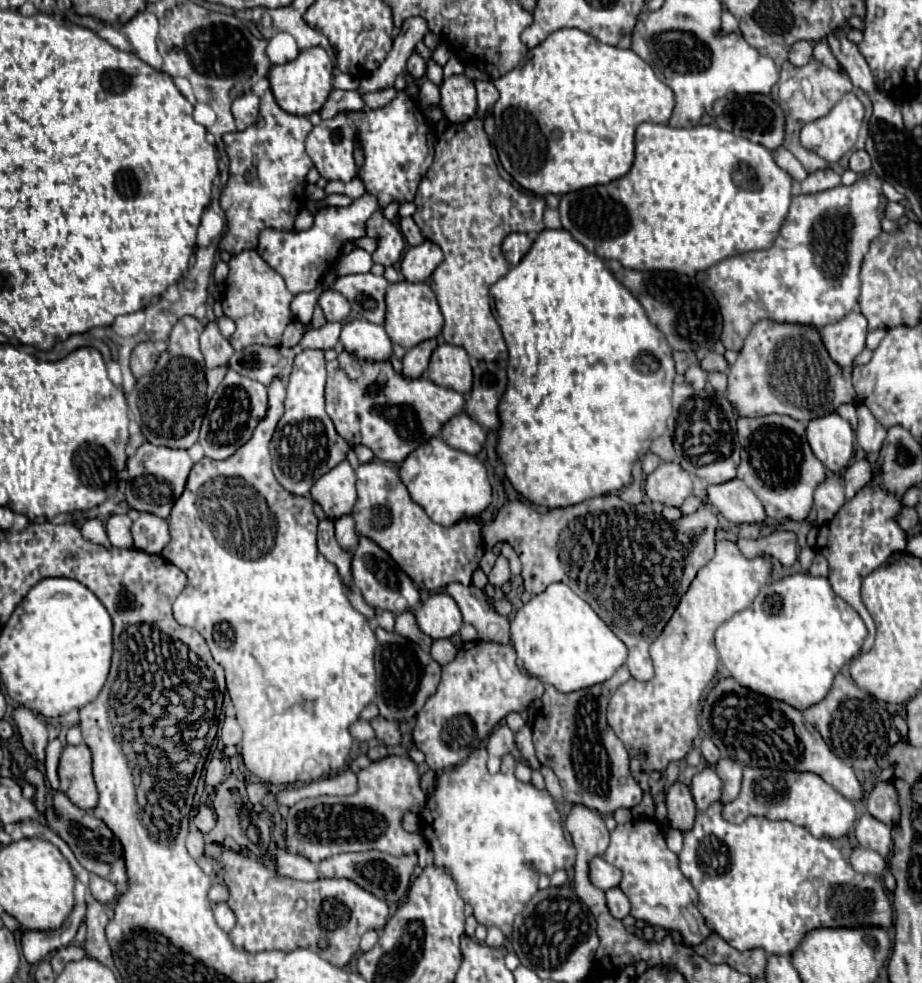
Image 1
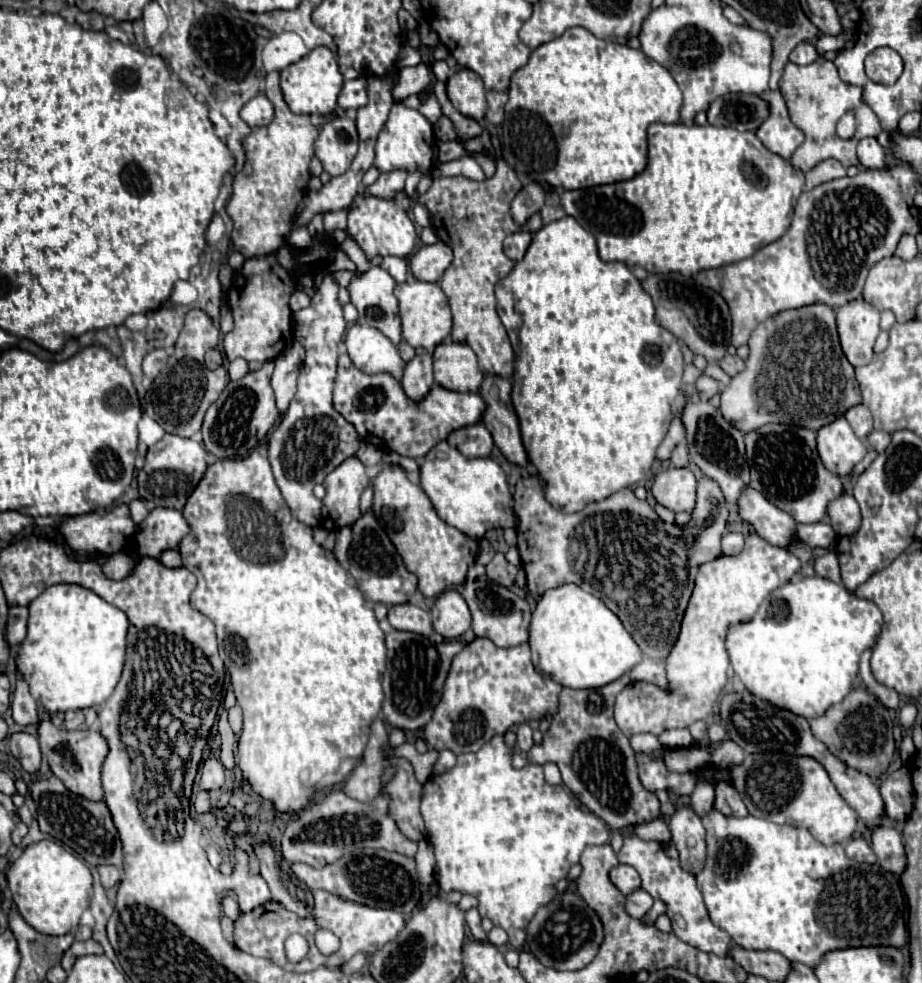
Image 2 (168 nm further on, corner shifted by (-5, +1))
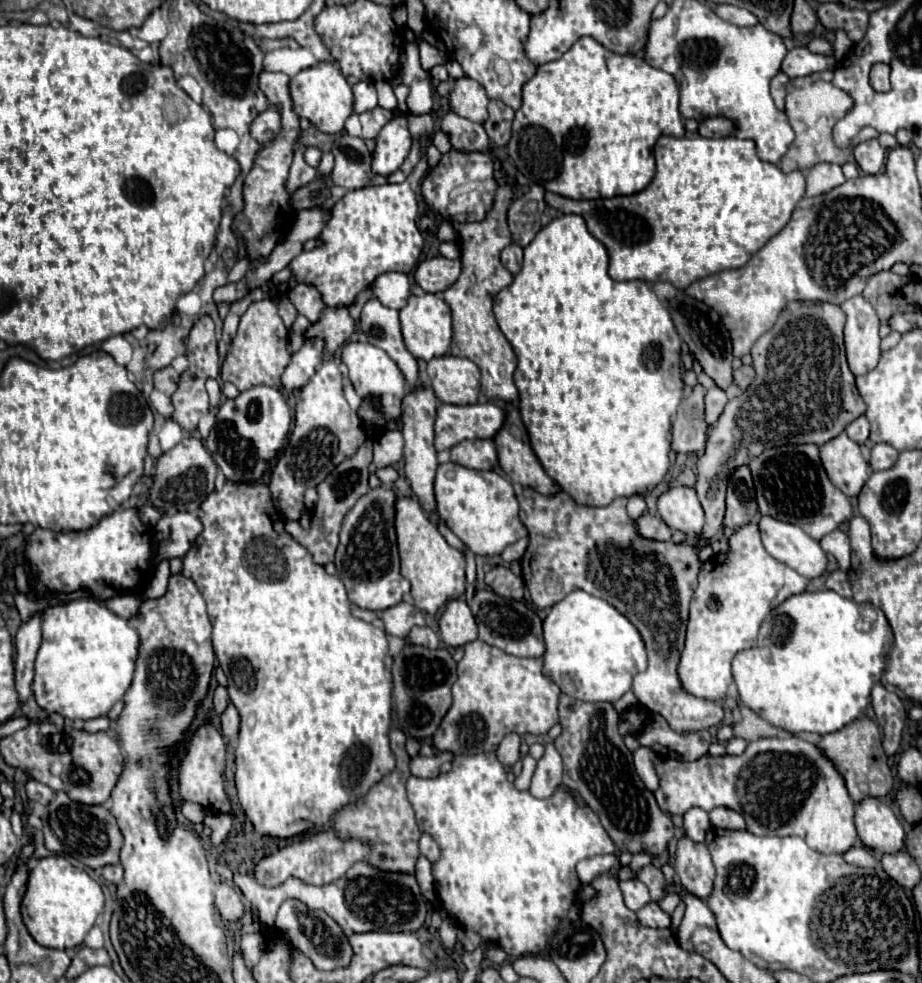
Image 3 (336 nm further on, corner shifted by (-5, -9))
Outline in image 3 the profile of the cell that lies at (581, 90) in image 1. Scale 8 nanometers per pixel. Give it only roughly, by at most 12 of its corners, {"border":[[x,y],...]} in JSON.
{"border":[[589,36],[523,84],[507,154],[573,200],[629,196],[675,78]]}

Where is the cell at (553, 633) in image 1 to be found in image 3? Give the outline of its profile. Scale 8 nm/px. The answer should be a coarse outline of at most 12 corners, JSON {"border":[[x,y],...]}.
{"border":[[573,590],[543,620],[543,674],[617,702],[647,668],[637,628]]}

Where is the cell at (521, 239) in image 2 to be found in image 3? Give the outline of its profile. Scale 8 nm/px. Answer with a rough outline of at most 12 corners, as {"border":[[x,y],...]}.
{"border":[[511,244],[501,252],[503,266],[517,274],[523,264],[523,248]]}

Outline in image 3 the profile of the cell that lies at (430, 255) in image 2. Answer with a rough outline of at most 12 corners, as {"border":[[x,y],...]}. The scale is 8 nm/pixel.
{"border":[[443,256],[423,260],[415,282],[425,292],[443,292],[461,274],[461,262]]}

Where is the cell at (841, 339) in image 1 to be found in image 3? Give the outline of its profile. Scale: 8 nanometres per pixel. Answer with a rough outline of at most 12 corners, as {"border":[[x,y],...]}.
{"border":[[863,296],[841,304],[855,376],[879,362],[879,318]]}

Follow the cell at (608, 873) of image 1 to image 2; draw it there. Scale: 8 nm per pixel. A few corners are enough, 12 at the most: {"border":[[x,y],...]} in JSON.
{"border":[[619,864],[611,882],[627,896],[641,888],[633,866]]}

